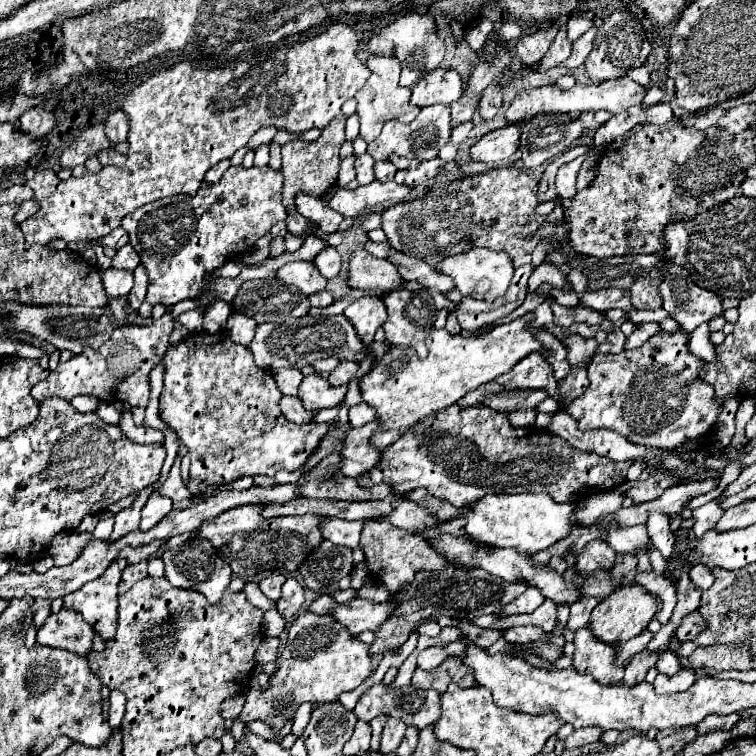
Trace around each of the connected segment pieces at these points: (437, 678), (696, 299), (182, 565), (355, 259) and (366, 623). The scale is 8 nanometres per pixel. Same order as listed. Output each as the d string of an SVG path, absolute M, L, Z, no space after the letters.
M446 657L434 671L422 671L416 669L412 677L412 685L416 689L436 689L438 693L444 693L450 683L456 683L460 687L472 687L476 685L474 675L458 657Z
M656 255L656 265L660 271L664 271L666 275L662 277L662 283L658 285L660 297L664 299L664 307L668 309L668 313L680 323L680 327L684 331L694 331L700 323L710 321L714 315L722 313L722 297L718 299L718 295L714 295L712 291L706 291L694 283L688 283L688 275L684 267L678 267L676 263L672 263L670 259L666 259L664 255Z
M194 537L174 549L168 549L164 555L164 565L166 565L166 579L174 585L174 587L182 587L182 589L194 589L202 595L206 595L206 599L210 603L218 603L218 599L222 599L224 589L228 587L230 579L232 579L232 569L228 563L224 563L222 559L218 559L218 551L214 549L212 541L208 539L200 539Z
M364 249L350 255L350 279L348 285L354 289L384 289L394 291L402 287L402 279L396 267L386 259L376 259Z
M352 599L346 605L338 605L334 617L346 625L352 635L360 635L362 631L378 631L398 607L394 601L374 603L368 599Z

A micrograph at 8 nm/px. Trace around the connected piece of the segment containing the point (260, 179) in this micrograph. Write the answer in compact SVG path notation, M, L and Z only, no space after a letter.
M230 167L218 183L202 183L194 197L174 195L160 201L148 203L138 211L122 219L122 229L130 235L130 245L138 251L140 261L148 273L148 293L146 303L150 305L174 305L184 299L200 301L214 293L220 277L216 271L228 261L238 261L248 249L264 237L270 227L286 219L286 207L282 205L282 185L284 175L270 167Z

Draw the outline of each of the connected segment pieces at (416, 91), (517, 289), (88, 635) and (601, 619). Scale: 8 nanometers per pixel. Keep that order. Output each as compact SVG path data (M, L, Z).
M434 69L412 87L412 103L418 107L426 107L434 103L452 105L464 95L464 91L466 85L456 71Z
M532 265L518 267L514 273L510 291L502 299L496 299L494 303L466 299L466 297L462 299L462 303L456 303L456 316L462 329L473 332L478 327L484 327L488 323L494 323L494 321L510 315L516 307L522 305L522 301L526 297L526 285L528 285L530 275L532 275Z
M62 609L60 613L50 615L38 629L36 643L54 649L66 649L80 657L86 657L92 649L92 637L94 629L82 619L82 615L70 609Z
M638 583L620 585L614 591L614 595L604 597L594 607L594 611L590 615L590 629L604 643L614 643L614 641L624 643L624 641L640 635L648 627L648 623L654 619L658 609L660 609L658 607L658 599L652 593L648 593L642 585L638 585Z

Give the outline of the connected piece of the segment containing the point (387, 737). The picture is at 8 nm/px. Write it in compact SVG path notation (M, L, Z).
M388 719L382 731L382 741L380 741L380 753L394 753L404 737L406 725L400 723L400 719Z

